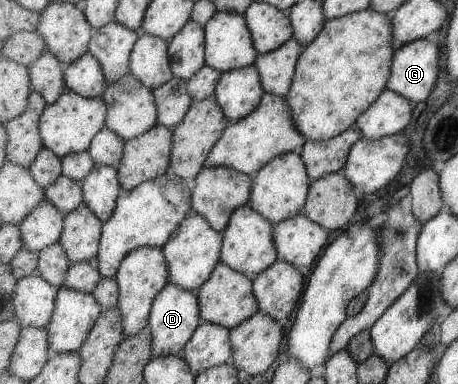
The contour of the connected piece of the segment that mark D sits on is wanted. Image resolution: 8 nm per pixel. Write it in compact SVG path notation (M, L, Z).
M172 282L167 284L155 298L149 318L149 328L153 332L154 357L182 355L184 347L204 322L197 292L191 291Z

